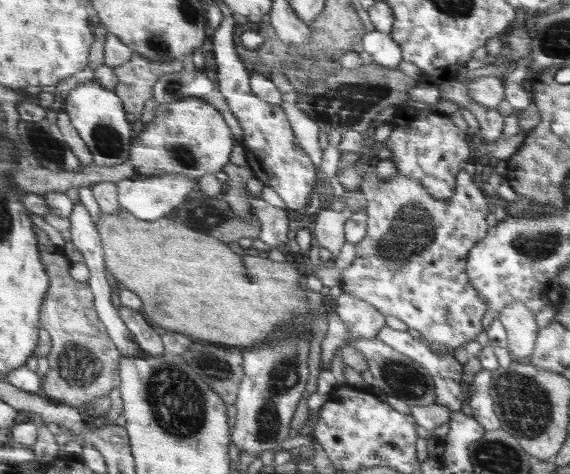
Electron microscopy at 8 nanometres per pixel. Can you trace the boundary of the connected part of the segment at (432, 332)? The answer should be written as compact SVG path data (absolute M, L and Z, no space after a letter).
M374 169L367 172L360 186L367 200L367 229L364 238L355 245L357 256L352 265L341 272L340 287L343 292L357 296L372 304L384 316L400 318L408 328L418 331L422 339L439 352L453 352L475 340L482 333L480 320L486 306L479 291L467 274L467 257L471 249L487 236L488 200L474 186L470 174L459 173L459 189L455 202L437 199L416 179L396 173L388 180L380 179Z

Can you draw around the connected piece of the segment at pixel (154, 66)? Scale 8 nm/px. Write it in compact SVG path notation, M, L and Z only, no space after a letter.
M134 53L128 62L113 69L118 79L113 90L123 99L127 112L139 117L146 100L153 98L153 86L160 76L180 72L183 64L181 59L161 63Z

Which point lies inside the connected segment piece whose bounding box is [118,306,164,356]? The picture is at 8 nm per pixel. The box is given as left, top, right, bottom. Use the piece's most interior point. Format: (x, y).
(149, 342)

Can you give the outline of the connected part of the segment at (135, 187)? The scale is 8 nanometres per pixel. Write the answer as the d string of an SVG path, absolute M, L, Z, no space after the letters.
M166 174L155 177L134 177L120 181L116 185L119 205L125 211L131 212L140 220L158 220L164 214L172 212L180 206L188 192L198 190L198 179L183 174Z

